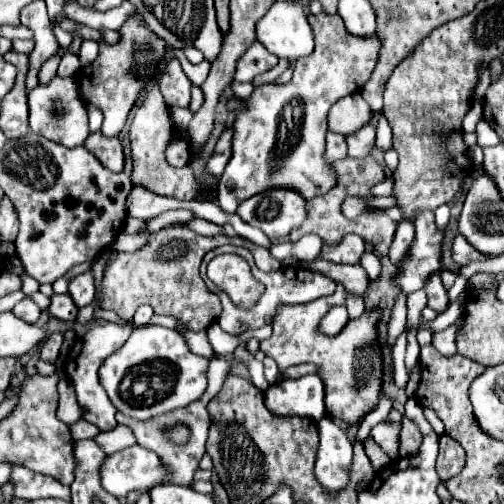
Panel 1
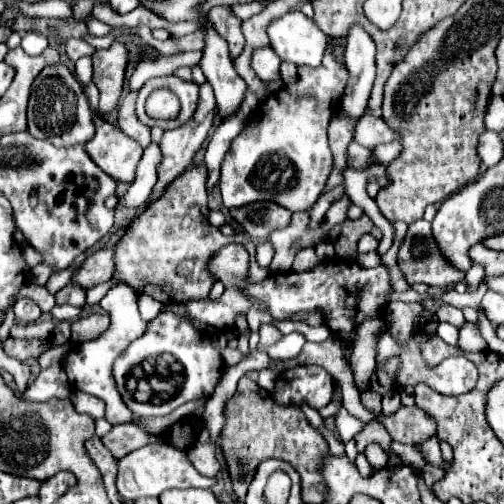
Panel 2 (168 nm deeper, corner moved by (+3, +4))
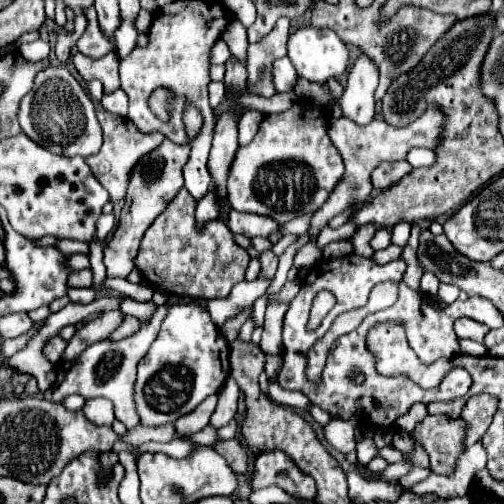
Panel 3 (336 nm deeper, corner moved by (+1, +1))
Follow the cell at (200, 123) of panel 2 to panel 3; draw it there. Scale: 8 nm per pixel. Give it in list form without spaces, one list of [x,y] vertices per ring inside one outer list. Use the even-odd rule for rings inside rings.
[[[164,139],[164,143],[158,149],[154,149],[154,153],[146,155],[134,167],[134,175],[130,177],[126,205],[120,213],[118,227],[114,231],[112,241],[104,247],[104,265],[108,277],[128,277],[134,269],[134,257],[138,253],[138,245],[142,241],[144,231],[162,213],[162,209],[166,209],[166,205],[176,197],[176,193],[184,185],[182,167],[188,161],[188,153],[190,149],[186,149],[186,145],[176,145],[170,139]]]

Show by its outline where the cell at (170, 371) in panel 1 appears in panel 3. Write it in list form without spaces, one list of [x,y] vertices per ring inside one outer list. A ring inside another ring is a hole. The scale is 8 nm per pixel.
[[[174,305],[164,319],[156,341],[138,363],[138,375],[134,381],[134,403],[140,415],[140,423],[174,423],[178,417],[198,407],[208,395],[218,393],[230,373],[228,351],[228,341],[222,337],[204,309],[200,309],[198,305]]]

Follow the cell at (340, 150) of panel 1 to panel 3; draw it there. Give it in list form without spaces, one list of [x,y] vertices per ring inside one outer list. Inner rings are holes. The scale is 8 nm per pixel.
[[[382,161],[382,165],[378,165],[372,171],[372,185],[378,189],[386,189],[390,185],[394,185],[396,181],[400,181],[406,173],[410,173],[412,167],[406,161]]]

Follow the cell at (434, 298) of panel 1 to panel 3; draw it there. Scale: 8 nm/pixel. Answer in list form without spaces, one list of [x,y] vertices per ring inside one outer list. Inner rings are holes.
[[[462,317],[462,319],[458,319],[458,321],[454,323],[454,331],[456,331],[458,337],[474,339],[474,341],[478,341],[478,343],[482,343],[484,335],[488,333],[486,325],[478,323],[478,321],[470,321],[470,319],[466,319],[466,317]]]

